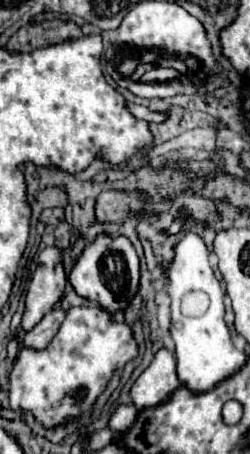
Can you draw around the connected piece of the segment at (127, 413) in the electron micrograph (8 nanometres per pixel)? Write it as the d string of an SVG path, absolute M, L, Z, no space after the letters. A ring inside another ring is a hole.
M119 405L115 409L115 413L111 415L111 421L109 421L109 427L113 431L119 431L123 433L125 429L129 429L129 425L133 425L133 417L137 417L137 409L133 405Z

